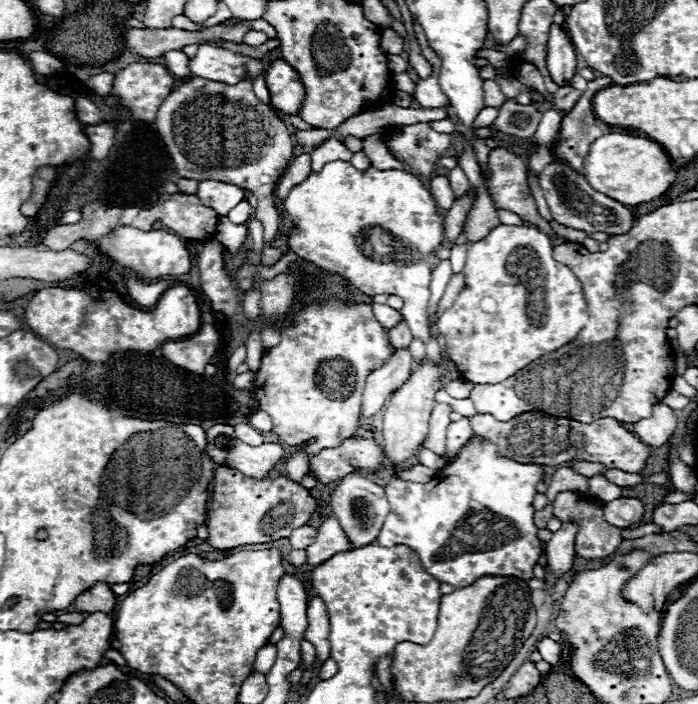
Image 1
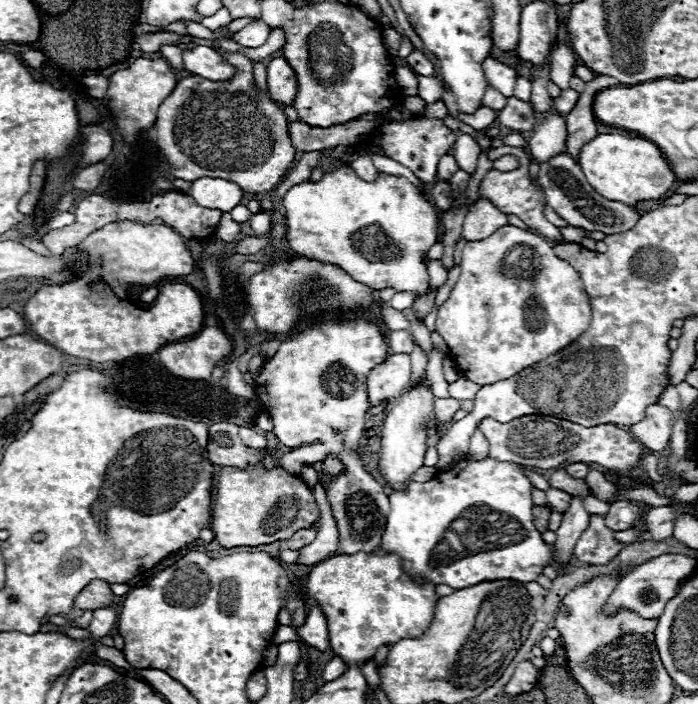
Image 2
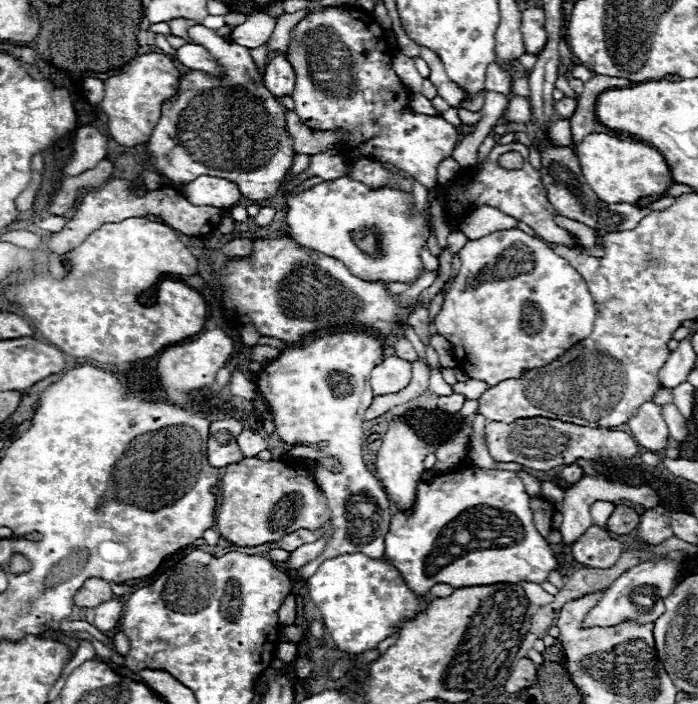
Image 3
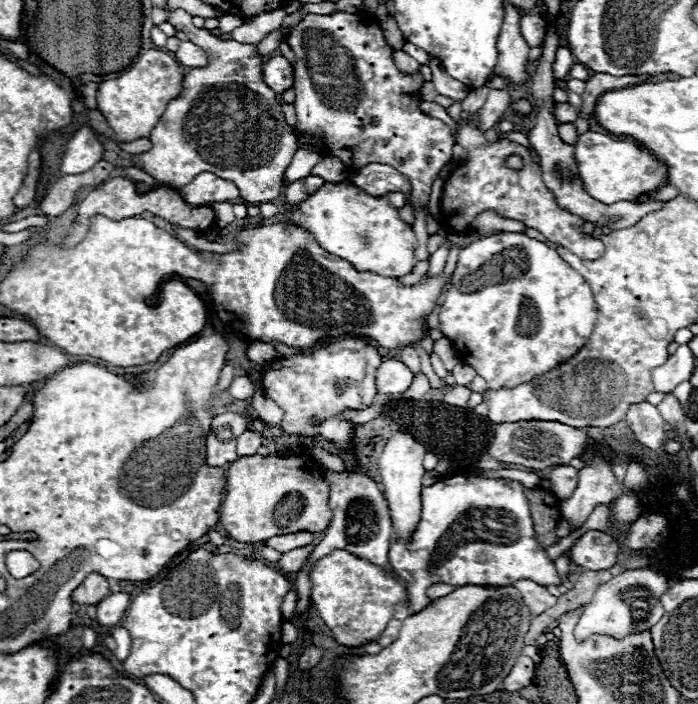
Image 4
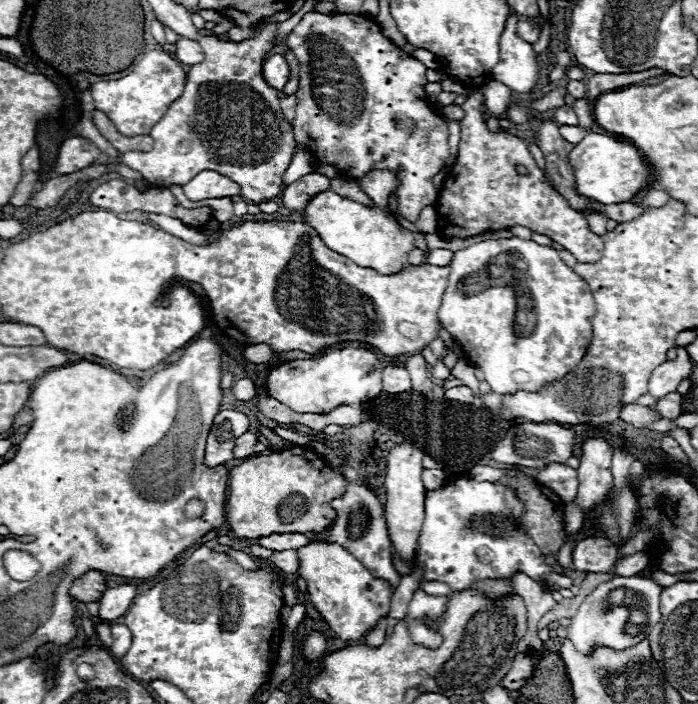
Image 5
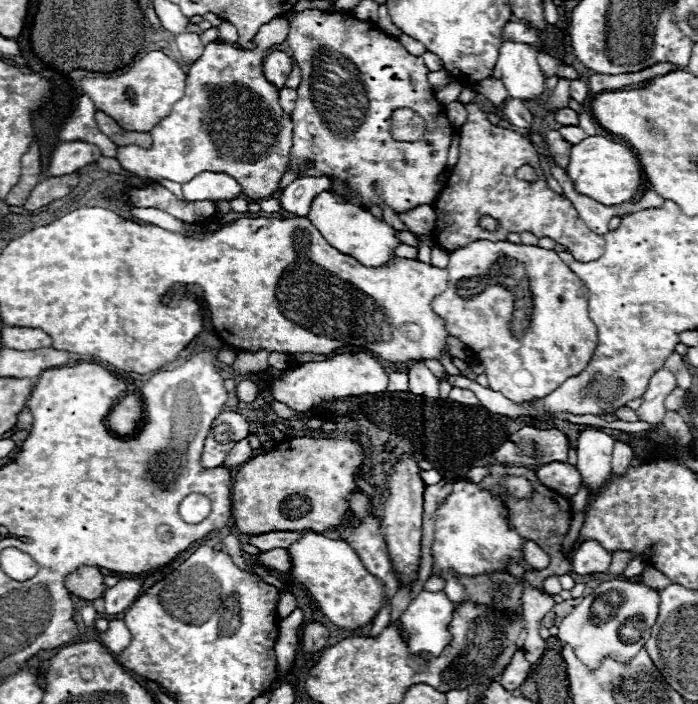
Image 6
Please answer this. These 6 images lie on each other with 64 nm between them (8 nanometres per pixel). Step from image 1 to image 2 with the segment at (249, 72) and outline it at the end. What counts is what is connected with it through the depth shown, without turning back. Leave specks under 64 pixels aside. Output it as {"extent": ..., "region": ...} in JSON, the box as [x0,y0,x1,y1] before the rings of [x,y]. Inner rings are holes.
{"extent":[184,46,236,82],"region":[[[196,46],[194,50],[184,50],[184,64],[190,74],[214,82],[232,80],[232,76],[236,74],[236,68],[230,66],[218,50],[208,46]]]}

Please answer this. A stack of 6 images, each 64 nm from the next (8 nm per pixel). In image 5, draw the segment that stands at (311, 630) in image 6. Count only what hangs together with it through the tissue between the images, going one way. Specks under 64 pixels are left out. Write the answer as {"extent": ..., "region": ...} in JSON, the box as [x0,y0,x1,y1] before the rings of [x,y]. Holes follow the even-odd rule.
{"extent":[304,632,326,662],"region":[[[312,632],[308,638],[306,638],[306,642],[304,642],[304,660],[306,662],[314,662],[314,660],[318,660],[322,654],[324,654],[324,650],[326,650],[326,640],[324,640],[324,634],[320,634],[320,632]]]}

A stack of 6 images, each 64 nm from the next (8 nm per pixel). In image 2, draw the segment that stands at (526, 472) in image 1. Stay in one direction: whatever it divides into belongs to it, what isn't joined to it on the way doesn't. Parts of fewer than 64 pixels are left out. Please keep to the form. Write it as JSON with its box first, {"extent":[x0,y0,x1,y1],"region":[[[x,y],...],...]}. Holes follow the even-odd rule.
{"extent":[380,454,552,588],"region":[[[466,454],[466,458],[462,458],[460,462],[456,462],[450,470],[446,472],[440,472],[436,478],[432,478],[430,482],[408,482],[406,488],[402,490],[392,490],[388,494],[390,498],[390,514],[388,514],[388,520],[386,520],[386,528],[384,528],[384,534],[382,534],[382,542],[380,542],[380,548],[382,550],[394,550],[398,552],[402,558],[404,558],[404,570],[414,576],[414,578],[426,578],[434,584],[448,584],[452,588],[468,588],[468,586],[474,586],[478,582],[484,582],[484,580],[518,580],[518,582],[532,582],[538,578],[538,574],[542,572],[542,568],[546,564],[552,562],[552,550],[550,546],[542,540],[540,532],[536,530],[534,522],[532,522],[532,482],[530,478],[520,470],[520,466],[516,466],[514,462],[498,462],[496,458],[492,456],[486,456],[484,460],[474,460],[472,454]]]}

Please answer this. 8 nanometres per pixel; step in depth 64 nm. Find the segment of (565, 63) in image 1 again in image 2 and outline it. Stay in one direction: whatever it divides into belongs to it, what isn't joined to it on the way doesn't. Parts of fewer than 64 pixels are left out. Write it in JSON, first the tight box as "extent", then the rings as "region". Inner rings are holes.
{"extent":[550,40,576,88],"region":[[[556,40],[552,48],[552,62],[550,62],[552,82],[560,88],[568,88],[570,86],[568,82],[574,76],[574,68],[576,68],[576,54],[568,46],[568,42]]]}

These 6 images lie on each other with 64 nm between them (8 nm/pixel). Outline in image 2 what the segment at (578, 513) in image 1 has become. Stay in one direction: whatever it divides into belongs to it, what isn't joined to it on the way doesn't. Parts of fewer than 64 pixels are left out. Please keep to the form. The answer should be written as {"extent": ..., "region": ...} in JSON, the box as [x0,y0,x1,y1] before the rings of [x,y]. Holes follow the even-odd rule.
{"extent":[546,488,624,564],"region":[[[548,488],[546,490],[546,496],[548,496],[548,508],[552,508],[552,512],[562,512],[562,510],[568,510],[570,508],[572,494],[562,492],[562,490]],[[590,514],[590,524],[574,546],[574,556],[586,564],[606,564],[624,548],[614,538],[614,530],[604,524],[604,518]]]}

